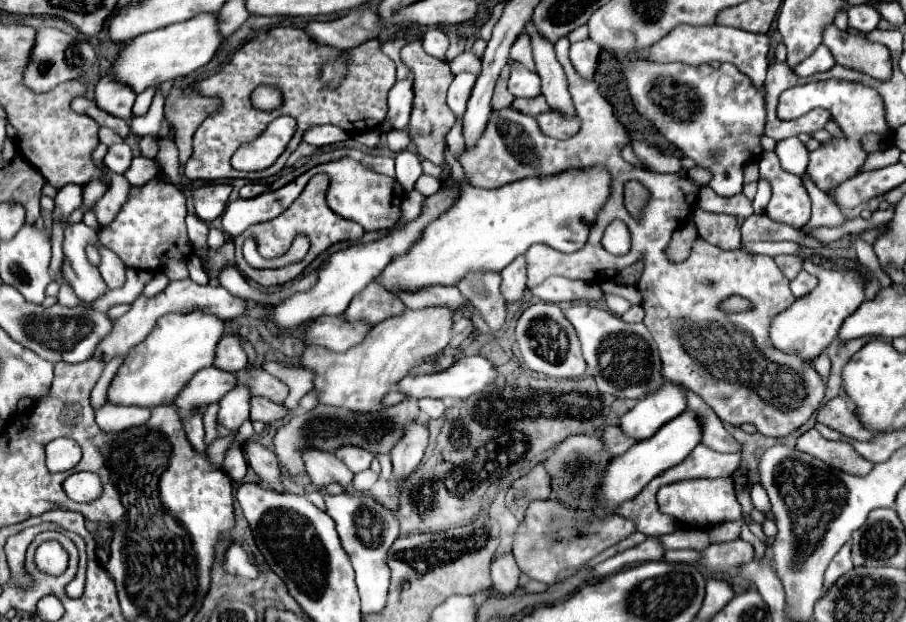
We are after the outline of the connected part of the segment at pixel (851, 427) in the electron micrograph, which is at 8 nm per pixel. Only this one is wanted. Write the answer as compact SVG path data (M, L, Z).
M835 398L827 406L823 406L819 410L817 420L823 422L825 426L829 426L829 428L841 432L843 436L849 436L849 438L855 438L855 440L869 442L873 438L873 432L869 432L869 428L865 428L857 420L857 414L853 412L853 408L841 398Z

